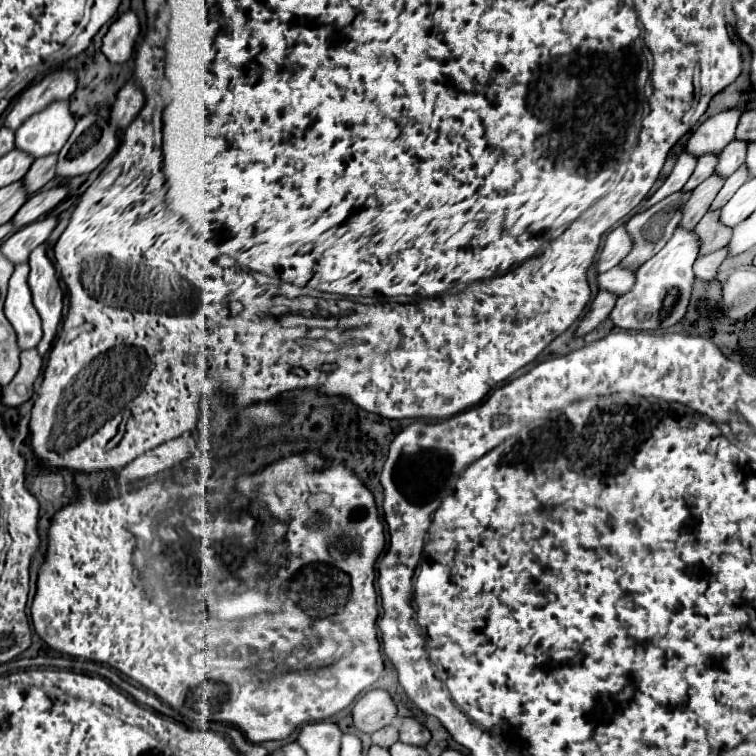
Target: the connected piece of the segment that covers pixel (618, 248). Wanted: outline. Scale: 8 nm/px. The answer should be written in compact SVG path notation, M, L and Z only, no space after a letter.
M619 225L607 235L607 241L597 259L597 273L613 269L629 251L631 251L631 237L627 235L625 227Z

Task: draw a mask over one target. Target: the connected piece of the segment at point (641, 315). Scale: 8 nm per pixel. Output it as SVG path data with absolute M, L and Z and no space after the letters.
M677 227L675 235L665 245L665 249L639 267L639 271L635 273L637 281L633 289L617 299L613 311L609 313L609 321L615 327L633 329L633 331L657 331L679 323L689 307L691 289L695 281L691 267L697 259L697 253L699 253L699 241L695 233Z

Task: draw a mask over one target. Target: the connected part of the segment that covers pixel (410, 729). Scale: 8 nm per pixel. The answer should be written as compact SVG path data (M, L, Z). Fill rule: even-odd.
M403 719L401 721L401 727L399 727L399 741L401 743L425 747L429 743L429 739L431 739L431 733L419 721L415 721L415 719Z

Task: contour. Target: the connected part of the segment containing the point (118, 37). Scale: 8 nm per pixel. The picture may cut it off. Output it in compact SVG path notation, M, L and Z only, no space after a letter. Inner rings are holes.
M133 11L121 15L103 37L103 53L111 63L125 63L135 49L135 41L139 35L139 19Z

